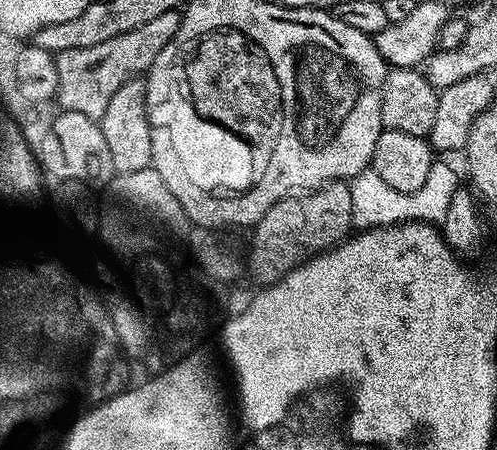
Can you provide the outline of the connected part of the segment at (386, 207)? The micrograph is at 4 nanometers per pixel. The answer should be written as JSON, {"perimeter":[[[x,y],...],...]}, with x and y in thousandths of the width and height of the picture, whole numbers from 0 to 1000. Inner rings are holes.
{"perimeter":[[[875,358],[869,376],[861,376],[861,402],[837,420],[837,429],[805,429],[805,420],[789,420],[751,376],[726,380],[702,400],[708,429],[710,502],[720,509],[746,504],[779,504],[787,496],[819,496],[823,491],[881,491],[895,480],[901,456],[909,456],[909,429],[926,413],[922,389],[889,358]]]}

